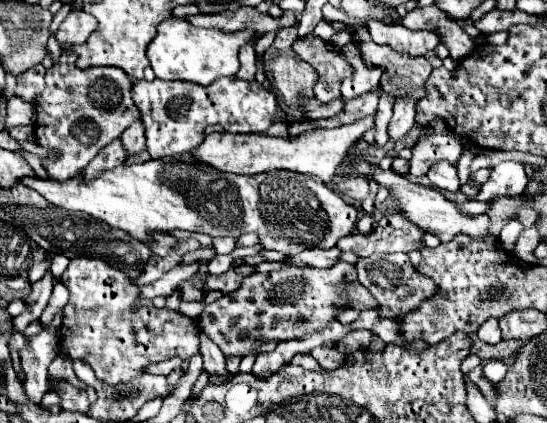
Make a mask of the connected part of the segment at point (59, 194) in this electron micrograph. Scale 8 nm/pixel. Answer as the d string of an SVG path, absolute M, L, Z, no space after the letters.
M166 156L160 160L148 160L132 166L118 166L112 170L102 172L98 178L86 182L82 174L56 182L56 180L40 180L40 178L26 178L22 180L24 186L42 194L50 204L60 206L70 212L84 212L94 216L96 220L106 222L112 228L120 228L132 238L150 244L152 234L170 234L172 230L188 230L188 232L202 232L212 238L218 236L232 236L238 238L244 232L256 232L260 244L264 248L276 250L284 256L300 254L306 248L334 248L342 236L348 236L356 230L358 210L348 204L342 196L330 190L326 184L314 180L312 176L298 174L298 172L262 172L254 176L238 176L238 174L224 174L218 172L192 156Z

